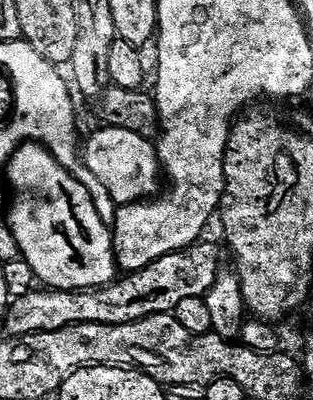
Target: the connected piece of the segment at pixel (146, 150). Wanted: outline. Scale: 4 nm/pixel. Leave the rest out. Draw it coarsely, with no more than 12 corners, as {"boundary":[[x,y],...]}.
{"boundary":[[102,126],[84,159],[115,205],[159,195],[151,137]]}

